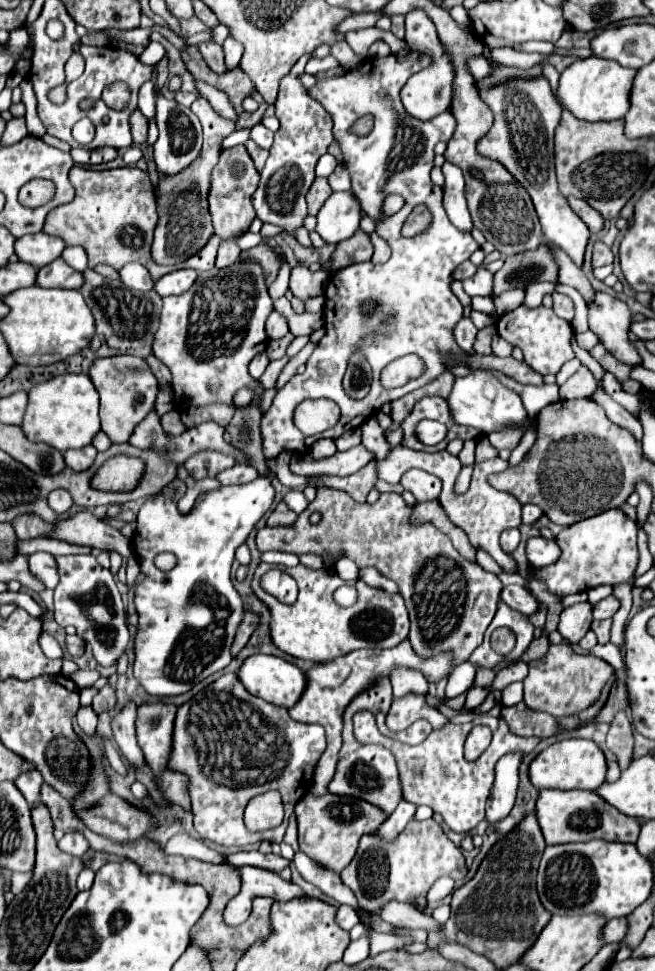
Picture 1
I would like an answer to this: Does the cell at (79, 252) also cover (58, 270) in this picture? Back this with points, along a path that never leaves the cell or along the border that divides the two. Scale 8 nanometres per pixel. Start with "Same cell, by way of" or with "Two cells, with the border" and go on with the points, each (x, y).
Two cells, with the border (61, 257), (71, 267), (73, 267), (75, 271), (83, 272)

